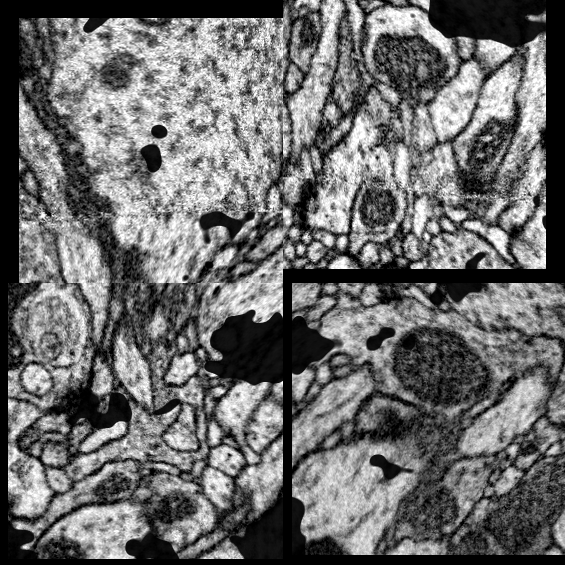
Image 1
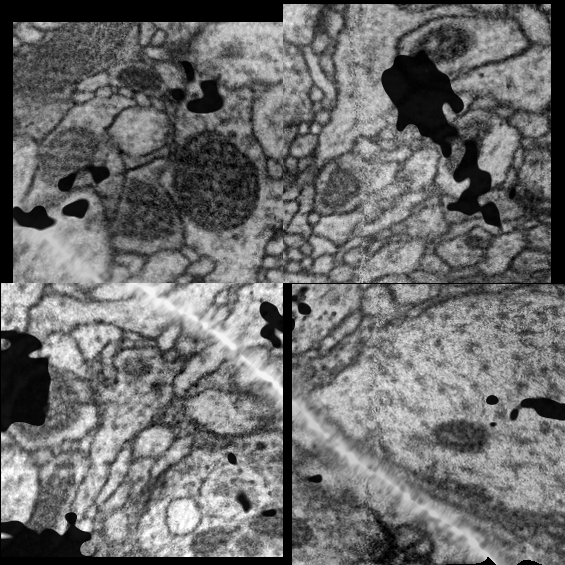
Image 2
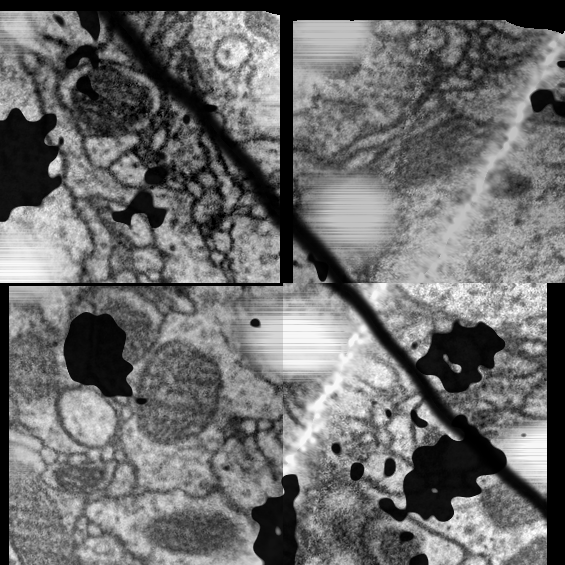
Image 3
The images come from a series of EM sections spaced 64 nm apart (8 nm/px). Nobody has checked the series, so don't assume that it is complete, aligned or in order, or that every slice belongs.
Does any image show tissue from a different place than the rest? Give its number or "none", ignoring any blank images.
none

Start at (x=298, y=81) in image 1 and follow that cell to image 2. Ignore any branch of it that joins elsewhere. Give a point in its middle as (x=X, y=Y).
(x=430, y=263)

